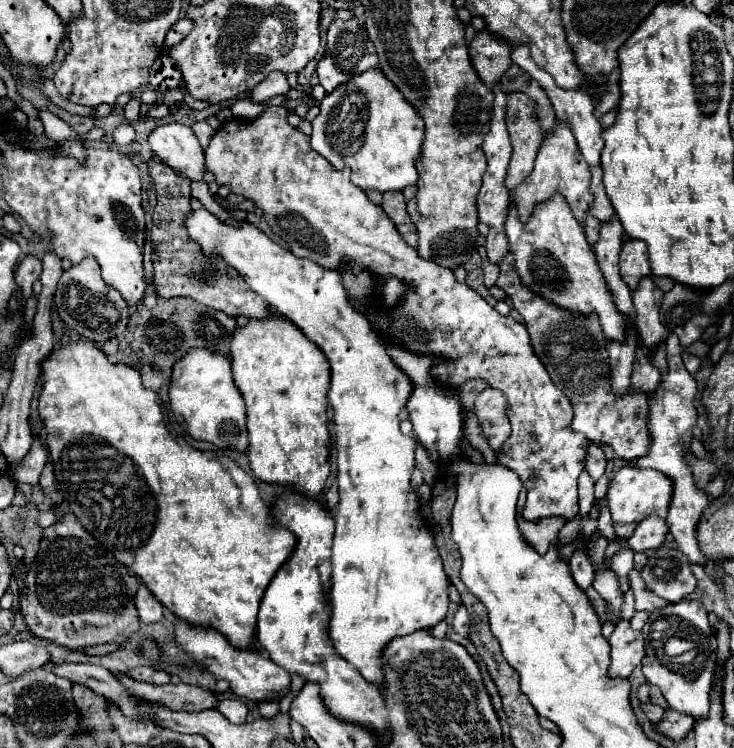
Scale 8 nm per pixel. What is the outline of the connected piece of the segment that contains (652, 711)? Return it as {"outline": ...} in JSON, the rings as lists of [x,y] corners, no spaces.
{"outline":[[[642,704],[642,710],[644,710],[644,714],[648,716],[648,720],[650,720],[652,724],[660,722],[660,718],[662,718],[664,712],[666,712],[666,708],[662,708],[662,706],[654,706],[654,704]]]}

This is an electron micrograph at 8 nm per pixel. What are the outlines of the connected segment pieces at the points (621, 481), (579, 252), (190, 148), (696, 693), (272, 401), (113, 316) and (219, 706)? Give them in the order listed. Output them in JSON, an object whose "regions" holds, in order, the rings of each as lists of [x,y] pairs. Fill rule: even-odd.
{"regions":[[[[626,466],[618,470],[614,480],[610,482],[606,492],[606,504],[616,524],[630,524],[630,522],[640,522],[648,516],[666,518],[670,496],[672,496],[672,488],[668,478],[664,478],[664,474],[660,474],[658,470],[638,470],[634,466]]],[[[556,192],[546,202],[536,204],[528,222],[522,222],[516,206],[510,204],[504,220],[504,230],[508,236],[508,252],[514,256],[514,268],[524,288],[558,308],[582,316],[596,314],[600,318],[606,340],[620,344],[626,342],[628,330],[634,328],[634,322],[616,308],[606,278],[598,266],[596,254],[588,244],[580,222],[572,216],[570,206],[560,192]]],[[[162,124],[148,136],[152,152],[168,166],[180,170],[190,180],[202,180],[204,150],[190,126]]],[[[648,654],[642,662],[642,670],[646,680],[662,690],[670,708],[694,716],[696,722],[708,714],[714,672],[696,672],[696,680],[690,682],[678,672],[666,670],[664,664],[656,662],[656,658],[648,658]]],[[[272,312],[270,318],[248,318],[248,322],[244,326],[238,326],[238,330],[234,330],[232,334],[232,342],[230,342],[230,362],[232,362],[232,376],[234,376],[234,382],[236,386],[240,388],[242,396],[244,396],[244,402],[246,402],[246,418],[248,418],[248,460],[250,460],[250,468],[254,472],[254,476],[258,480],[264,480],[264,482],[276,482],[276,484],[284,484],[284,486],[290,486],[306,496],[318,496],[324,486],[326,486],[326,480],[328,480],[328,474],[330,474],[330,464],[328,464],[328,446],[330,446],[330,432],[328,432],[328,416],[326,416],[326,410],[328,410],[328,398],[326,398],[326,392],[330,388],[330,364],[324,356],[324,352],[314,344],[310,342],[304,332],[294,326],[294,322],[290,322],[288,318]]],[[[86,258],[84,262],[72,266],[62,274],[58,290],[54,294],[54,302],[66,326],[70,330],[76,330],[82,338],[92,340],[96,344],[104,344],[110,338],[118,338],[126,330],[128,304],[124,298],[120,298],[118,290],[114,290],[102,280],[100,266],[94,258]]],[[[220,698],[216,702],[216,710],[222,712],[234,724],[242,724],[246,720],[246,714],[248,714],[248,708],[242,700],[228,700],[228,698]]]]}

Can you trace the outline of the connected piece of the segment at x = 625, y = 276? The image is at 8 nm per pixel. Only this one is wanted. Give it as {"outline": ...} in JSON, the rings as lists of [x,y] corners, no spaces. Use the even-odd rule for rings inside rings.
{"outline":[[[626,240],[620,252],[620,276],[630,286],[630,290],[636,290],[640,278],[650,276],[650,262],[648,262],[648,248],[642,240]]]}

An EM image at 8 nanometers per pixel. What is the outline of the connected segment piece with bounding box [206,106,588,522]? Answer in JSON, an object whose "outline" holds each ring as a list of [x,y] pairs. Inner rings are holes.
{"outline":[[[266,106],[266,110],[254,120],[230,118],[222,122],[220,130],[212,136],[206,148],[206,168],[214,174],[218,186],[230,186],[230,192],[252,200],[264,210],[268,226],[284,242],[288,242],[292,254],[298,258],[308,258],[324,268],[338,270],[342,260],[348,260],[354,272],[366,268],[378,276],[392,274],[412,286],[406,300],[392,312],[368,314],[376,330],[390,336],[410,350],[444,354],[452,358],[452,366],[440,366],[440,374],[448,374],[456,386],[470,378],[484,378],[492,388],[502,390],[508,396],[508,416],[512,422],[512,436],[502,446],[504,454],[500,462],[514,470],[526,490],[528,500],[522,516],[526,520],[540,520],[544,516],[566,516],[578,514],[578,476],[584,470],[584,454],[588,440],[570,428],[572,422],[572,402],[554,386],[540,358],[530,346],[530,338],[524,324],[518,324],[510,316],[500,316],[478,292],[466,284],[456,282],[448,268],[442,268],[430,260],[418,256],[416,248],[410,248],[398,234],[394,222],[384,214],[384,210],[368,200],[364,190],[356,190],[350,182],[348,170],[336,170],[326,158],[316,154],[308,142],[308,136],[298,128],[288,124],[286,106]]]}

